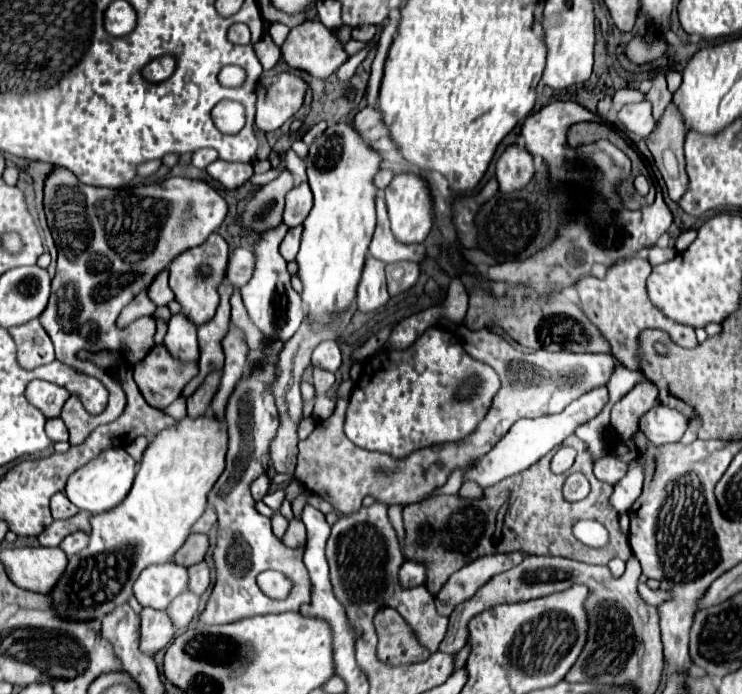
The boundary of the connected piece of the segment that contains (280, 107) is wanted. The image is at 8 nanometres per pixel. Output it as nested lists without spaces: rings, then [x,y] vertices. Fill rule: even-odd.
[[[290,73],[262,77],[258,83],[256,127],[264,133],[280,129],[300,107],[306,95],[306,83]]]

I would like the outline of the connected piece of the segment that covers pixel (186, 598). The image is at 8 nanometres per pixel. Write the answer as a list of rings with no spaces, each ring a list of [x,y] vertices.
[[[186,591],[180,597],[176,597],[168,605],[166,611],[172,617],[172,623],[176,625],[176,629],[182,629],[182,627],[188,627],[190,621],[196,617],[198,605],[200,605],[200,597],[196,593],[192,593],[192,591]]]

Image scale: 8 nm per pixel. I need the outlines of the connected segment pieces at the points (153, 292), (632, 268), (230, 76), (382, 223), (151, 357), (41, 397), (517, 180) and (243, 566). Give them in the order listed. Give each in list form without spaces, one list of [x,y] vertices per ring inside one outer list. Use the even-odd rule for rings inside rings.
[[[168,271],[160,273],[160,275],[156,277],[156,281],[148,287],[148,297],[150,297],[150,301],[152,301],[154,305],[158,305],[158,307],[168,305],[168,303],[174,299],[172,289],[168,287]]]
[[[630,257],[622,263],[616,263],[616,275],[610,269],[604,279],[598,279],[594,275],[586,275],[586,277],[580,277],[580,281],[576,281],[576,289],[578,289],[580,301],[582,301],[582,311],[608,339],[614,357],[628,369],[638,367],[638,361],[636,361],[638,335],[640,335],[640,331],[644,331],[648,327],[668,331],[672,341],[680,343],[682,347],[696,347],[698,345],[692,327],[680,325],[678,321],[666,317],[660,309],[656,309],[652,305],[648,291],[646,291],[646,279],[648,279],[650,271],[652,271],[652,267],[646,259]]]
[[[228,65],[228,67],[224,67],[224,69],[220,71],[218,81],[220,81],[220,85],[224,85],[224,87],[238,87],[238,85],[244,83],[244,77],[246,77],[246,73],[244,73],[242,67]]]
[[[378,191],[376,195],[376,227],[368,248],[368,257],[374,257],[384,263],[394,261],[422,261],[422,255],[426,251],[424,245],[396,245],[396,239],[392,237],[392,231],[388,229],[388,213],[384,191]]]
[[[154,347],[142,361],[134,363],[134,381],[148,401],[156,409],[166,409],[176,401],[186,383],[198,373],[196,363],[180,365],[168,357],[164,347]]]
[[[32,381],[26,389],[26,397],[32,405],[36,405],[48,419],[58,417],[62,411],[62,405],[66,403],[66,399],[70,397],[68,389],[48,383],[48,381]]]
[[[510,145],[496,163],[496,179],[500,185],[500,193],[514,193],[524,189],[534,177],[532,155],[518,147]]]
[[[270,363],[268,369],[260,373],[260,377],[244,377],[236,385],[226,405],[226,469],[208,495],[208,501],[218,513],[218,543],[214,549],[216,585],[204,613],[200,615],[200,621],[206,625],[224,625],[256,615],[298,611],[302,603],[310,601],[312,583],[302,563],[304,547],[296,551],[284,547],[282,541],[274,537],[270,519],[256,511],[256,501],[250,495],[250,483],[268,469],[268,441],[272,439],[272,433],[276,433],[276,405],[272,401],[272,393],[268,393],[268,381],[272,381]],[[266,569],[276,569],[292,581],[292,591],[286,599],[270,599],[258,587],[256,577]]]

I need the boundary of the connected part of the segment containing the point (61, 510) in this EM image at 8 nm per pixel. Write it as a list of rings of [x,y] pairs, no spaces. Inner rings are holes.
[[[56,493],[52,497],[50,509],[52,509],[52,517],[54,519],[68,519],[68,517],[72,517],[72,515],[78,513],[78,507],[72,505],[64,493]]]

